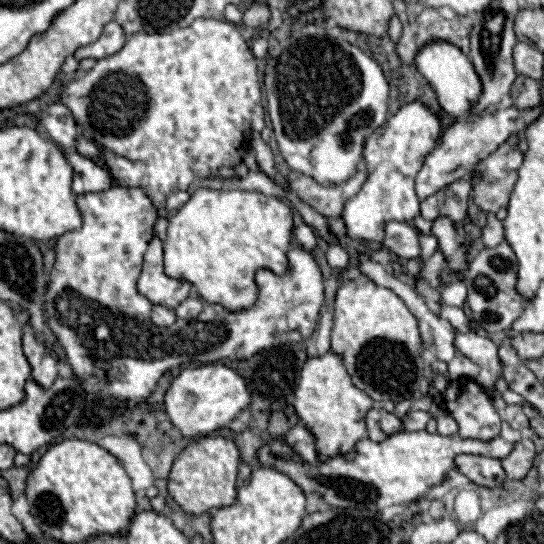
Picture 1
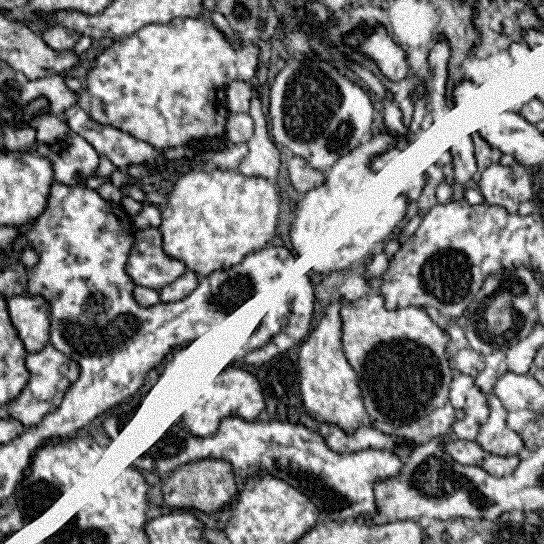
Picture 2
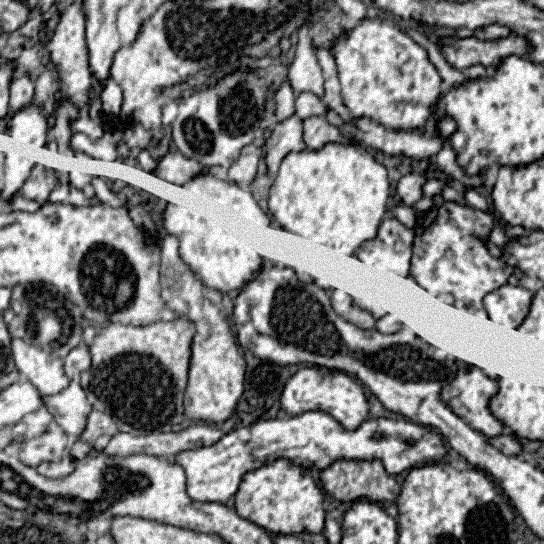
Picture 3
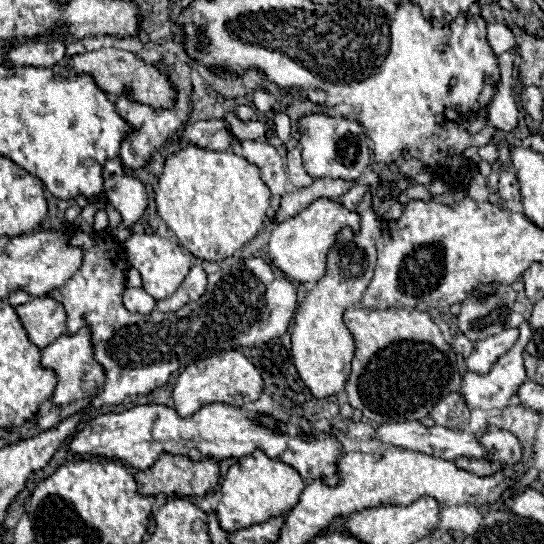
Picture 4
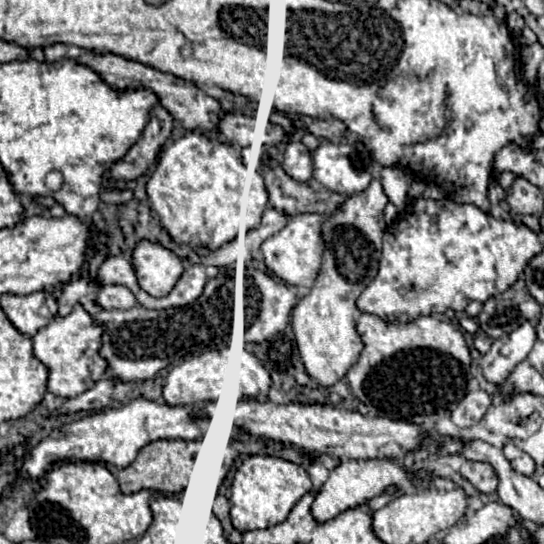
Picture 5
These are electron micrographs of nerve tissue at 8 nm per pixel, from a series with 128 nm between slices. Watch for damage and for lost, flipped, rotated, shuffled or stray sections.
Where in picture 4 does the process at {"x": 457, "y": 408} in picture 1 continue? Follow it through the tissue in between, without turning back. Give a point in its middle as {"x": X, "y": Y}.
{"x": 503, "y": 445}

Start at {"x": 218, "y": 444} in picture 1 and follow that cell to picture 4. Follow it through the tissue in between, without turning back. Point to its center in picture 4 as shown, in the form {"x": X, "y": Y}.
{"x": 173, "y": 475}

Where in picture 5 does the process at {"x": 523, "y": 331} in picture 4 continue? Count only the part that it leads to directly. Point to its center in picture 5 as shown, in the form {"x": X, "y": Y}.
{"x": 524, "y": 378}

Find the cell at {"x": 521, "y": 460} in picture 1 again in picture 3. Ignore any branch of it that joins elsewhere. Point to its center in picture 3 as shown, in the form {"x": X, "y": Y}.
{"x": 57, "y": 470}

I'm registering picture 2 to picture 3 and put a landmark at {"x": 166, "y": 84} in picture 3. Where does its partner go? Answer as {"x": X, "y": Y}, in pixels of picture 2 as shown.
{"x": 375, "y": 89}

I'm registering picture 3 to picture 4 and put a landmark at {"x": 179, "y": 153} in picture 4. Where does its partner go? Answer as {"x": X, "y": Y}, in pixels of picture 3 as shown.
{"x": 370, "y": 138}

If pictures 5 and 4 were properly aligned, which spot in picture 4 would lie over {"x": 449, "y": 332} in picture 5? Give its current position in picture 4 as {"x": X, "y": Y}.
{"x": 433, "y": 330}

